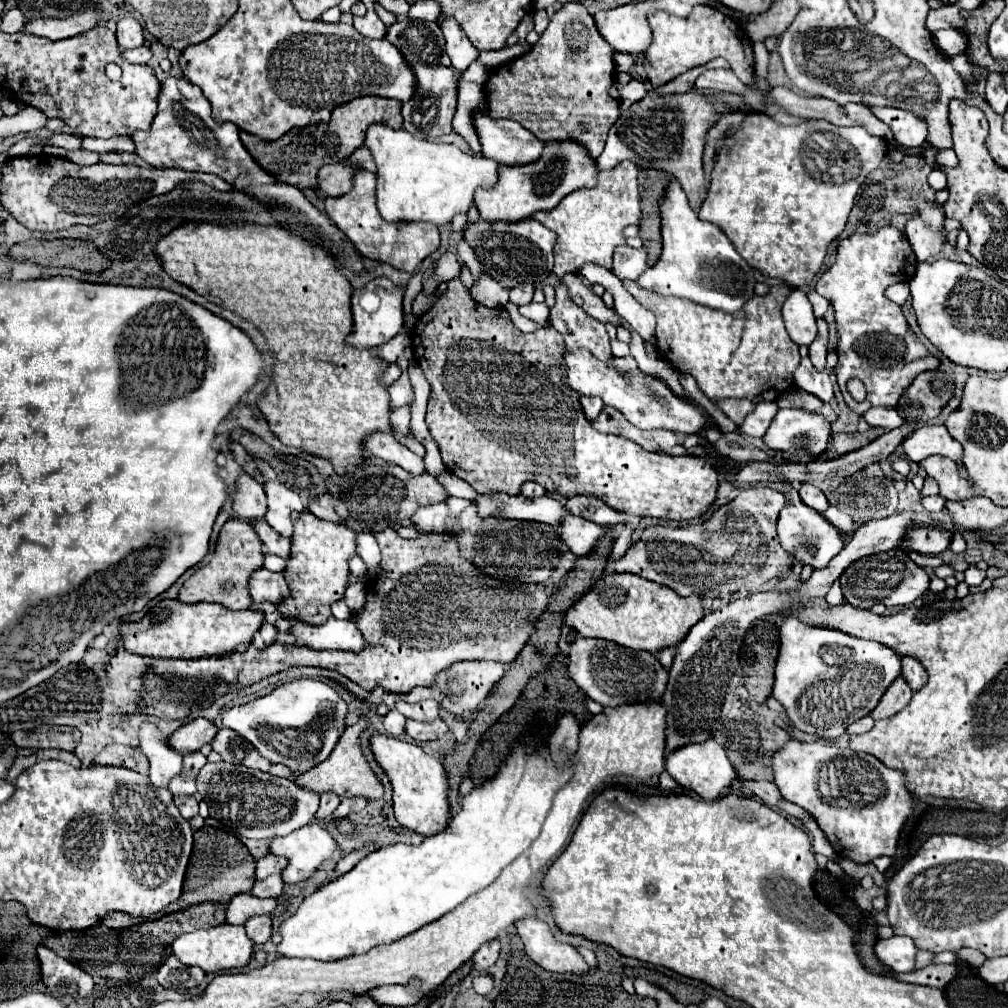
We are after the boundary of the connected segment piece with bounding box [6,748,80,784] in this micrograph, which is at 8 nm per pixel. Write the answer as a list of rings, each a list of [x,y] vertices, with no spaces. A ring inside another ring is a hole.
[[[20,748],[12,768],[8,770],[6,780],[14,784],[22,770],[34,766],[40,760],[62,760],[62,762],[68,762],[68,764],[72,764],[76,768],[80,766],[80,760],[74,756],[74,752],[66,752],[66,750],[24,750],[24,748]]]

